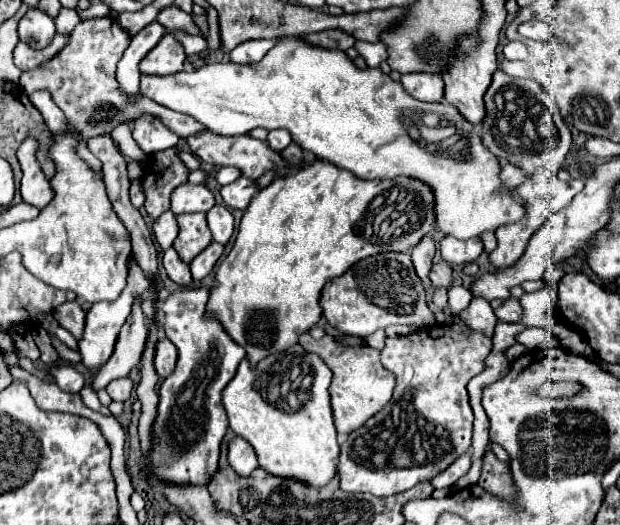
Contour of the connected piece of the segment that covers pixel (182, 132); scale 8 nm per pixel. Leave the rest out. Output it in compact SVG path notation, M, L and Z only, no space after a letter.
M103 16L103 18L81 20L71 32L69 44L49 62L41 64L35 70L23 72L19 84L23 90L27 90L27 94L33 94L37 90L47 90L53 102L65 112L69 124L73 124L73 128L85 140L95 136L109 136L115 126L131 124L141 114L157 116L167 128L171 128L181 138L201 132L203 126L197 124L197 120L193 120L191 116L173 112L145 96L129 96L129 94L125 96L125 92L119 90L115 68L129 42L131 42L131 34L123 30L115 18Z

